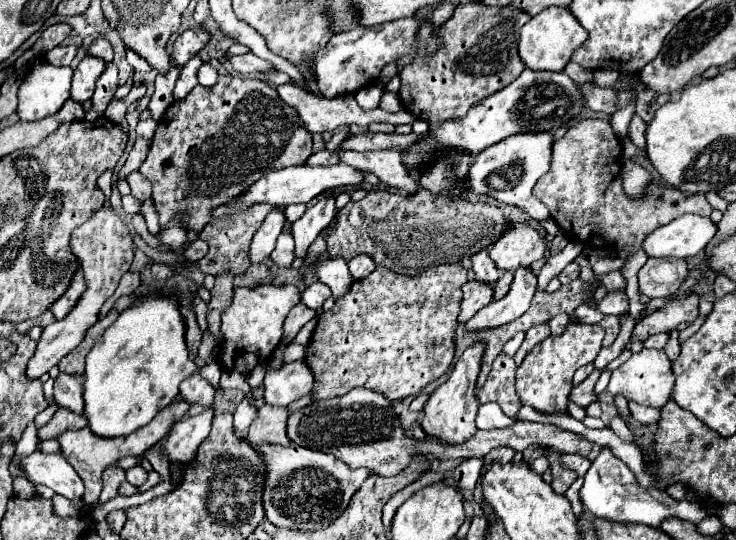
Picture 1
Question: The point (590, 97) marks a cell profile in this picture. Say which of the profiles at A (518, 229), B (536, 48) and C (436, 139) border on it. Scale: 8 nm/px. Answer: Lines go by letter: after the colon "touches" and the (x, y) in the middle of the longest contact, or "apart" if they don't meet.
A: apart
B: apart
C: touches (582, 96)

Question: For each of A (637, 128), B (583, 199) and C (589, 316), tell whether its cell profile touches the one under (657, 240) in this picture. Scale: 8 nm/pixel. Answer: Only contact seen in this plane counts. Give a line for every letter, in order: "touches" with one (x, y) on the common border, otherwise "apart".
A: apart
B: touches (674, 220)
C: apart

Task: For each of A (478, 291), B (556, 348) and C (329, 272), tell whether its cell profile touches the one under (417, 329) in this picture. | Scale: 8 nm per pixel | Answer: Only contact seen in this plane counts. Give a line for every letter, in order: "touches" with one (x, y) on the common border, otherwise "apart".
A: touches (460, 302)
B: apart
C: touches (346, 290)

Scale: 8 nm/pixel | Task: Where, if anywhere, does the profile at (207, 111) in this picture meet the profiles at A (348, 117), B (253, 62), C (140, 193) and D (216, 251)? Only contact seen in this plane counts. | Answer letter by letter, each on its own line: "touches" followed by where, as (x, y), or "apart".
A: touches (285, 102)
B: touches (246, 74)
C: touches (147, 180)
D: touches (205, 225)

